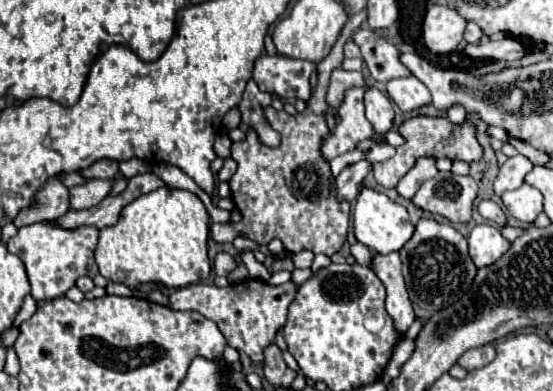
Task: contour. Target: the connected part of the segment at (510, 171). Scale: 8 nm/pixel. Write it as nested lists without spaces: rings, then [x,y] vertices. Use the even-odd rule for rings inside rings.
[[[514,156],[514,158],[508,158],[504,166],[500,166],[500,172],[496,176],[496,182],[494,182],[494,192],[500,196],[504,194],[506,190],[516,190],[518,186],[524,184],[524,176],[532,170],[532,162],[524,156]]]

